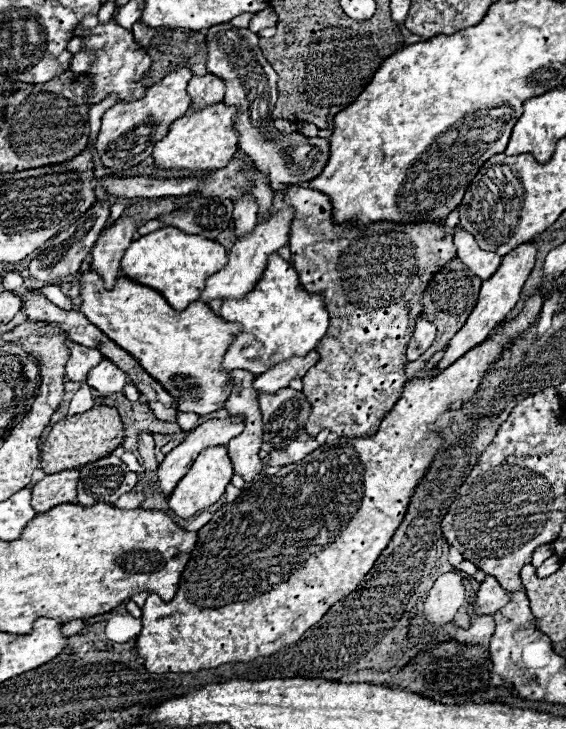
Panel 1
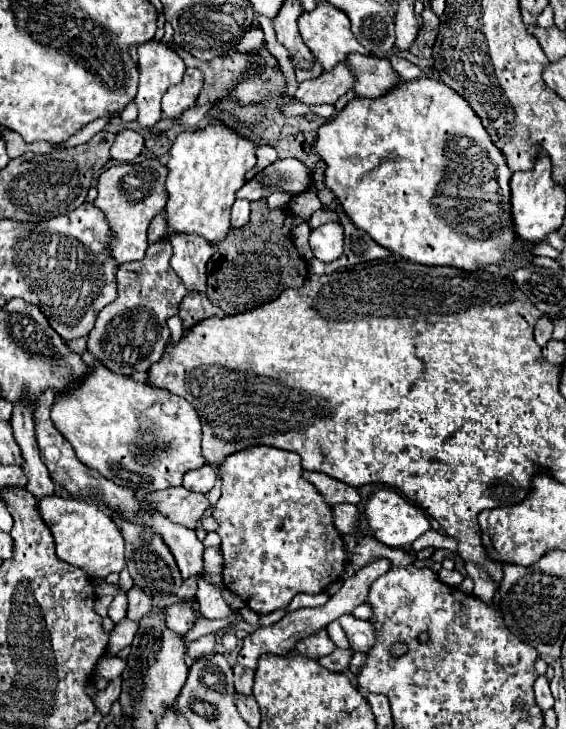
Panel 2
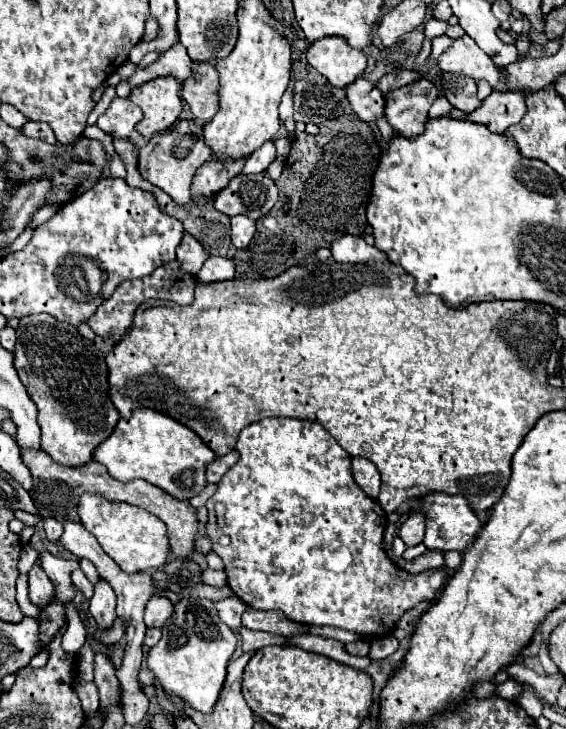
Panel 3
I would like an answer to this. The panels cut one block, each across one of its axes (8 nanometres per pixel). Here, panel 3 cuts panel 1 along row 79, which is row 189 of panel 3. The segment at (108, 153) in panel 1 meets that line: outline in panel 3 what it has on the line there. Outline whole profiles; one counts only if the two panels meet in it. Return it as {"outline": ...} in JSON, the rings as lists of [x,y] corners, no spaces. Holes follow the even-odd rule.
{"outline":[[[178,120],[170,130],[154,134],[138,152],[138,168],[148,182],[168,192],[176,204],[186,204],[190,200],[190,186],[194,172],[212,158],[210,146],[204,142],[202,126],[196,120]]]}

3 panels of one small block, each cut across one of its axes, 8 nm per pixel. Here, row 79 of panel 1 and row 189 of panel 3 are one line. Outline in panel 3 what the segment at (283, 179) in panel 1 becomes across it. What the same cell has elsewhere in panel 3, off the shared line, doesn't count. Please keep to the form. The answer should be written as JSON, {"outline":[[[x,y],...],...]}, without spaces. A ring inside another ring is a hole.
{"outline":[[[238,174],[230,180],[230,184],[214,194],[214,206],[228,214],[244,214],[252,220],[258,220],[260,216],[266,216],[270,208],[278,200],[278,188],[274,180],[266,174]]]}

